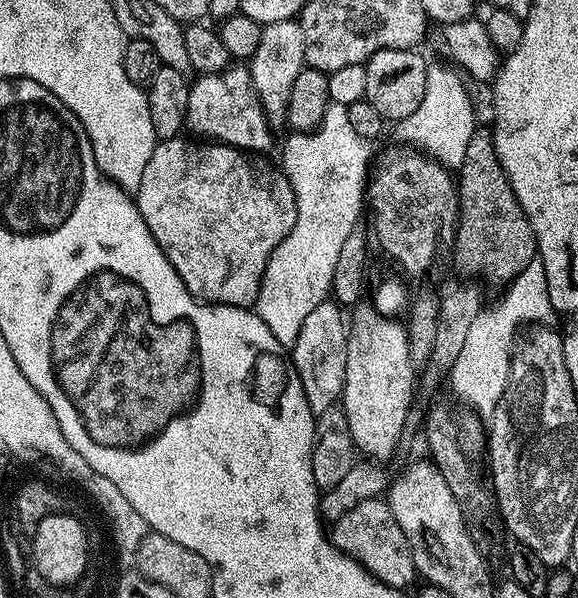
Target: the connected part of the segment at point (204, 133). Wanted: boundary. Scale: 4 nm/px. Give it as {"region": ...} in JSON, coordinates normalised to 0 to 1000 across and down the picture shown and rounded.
{"region":[[[400,107],[379,124],[355,124],[329,139],[322,216],[351,234],[386,237],[422,254],[462,254],[469,244],[471,206],[455,184],[452,167],[434,139],[434,119],[426,109]]]}

